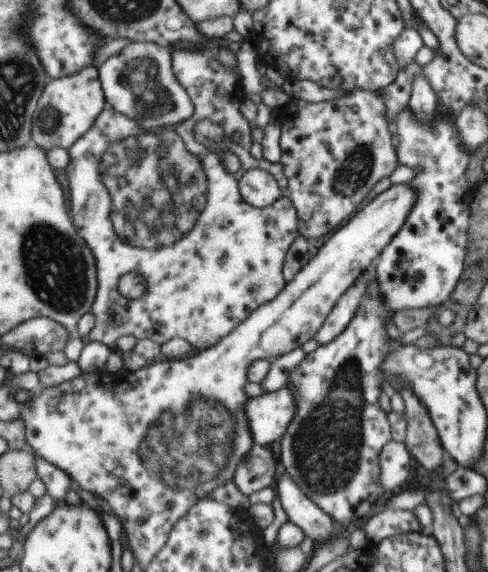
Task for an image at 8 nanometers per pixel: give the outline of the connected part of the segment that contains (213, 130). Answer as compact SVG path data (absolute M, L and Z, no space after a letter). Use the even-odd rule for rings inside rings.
M179 49L174 53L174 63L176 76L179 77L180 82L191 93L196 107L196 114L190 120L175 126L178 133L171 130L163 131L158 135L154 134L154 132L146 133L139 119L133 119L131 116L126 116L123 112L118 112L118 110L108 103L106 110L100 116L95 127L71 148L72 162L66 169L70 180L73 216L76 219L76 224L80 226L80 232L84 232L84 240L87 240L88 244L92 244L92 250L94 250L96 258L99 261L100 294L97 296L93 311L97 316L97 324L89 338L92 341L103 342L113 348L117 347L117 342L122 336L128 336L130 334L134 335L138 340L154 339L162 344L166 344L174 339L186 339L196 348L199 348L200 351L207 351L209 348L220 344L221 340L230 336L232 331L239 324L242 324L244 320L250 318L259 307L278 298L279 292L285 287L282 268L284 266L286 252L288 252L288 248L290 248L292 242L300 235L298 210L295 208L295 204L292 204L291 197L282 196L274 204L264 206L264 208L253 207L241 197L239 180L246 174L246 168L255 169L259 168L258 166L276 168L276 182L281 189L286 188L290 181L287 179L283 165L279 162L272 163L264 158L256 159L250 153L253 143L250 134L252 123L246 120L240 113L240 103L246 98L246 94L238 77L239 74L234 74L232 68L224 66L210 50L200 52L200 49ZM130 272L140 272L149 280L148 292L142 298L130 300L120 290L122 277Z

